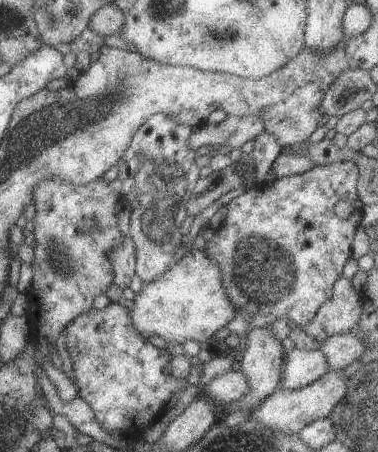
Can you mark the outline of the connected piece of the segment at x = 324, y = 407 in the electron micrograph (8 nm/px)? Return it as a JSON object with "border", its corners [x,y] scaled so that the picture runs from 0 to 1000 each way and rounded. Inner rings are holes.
{"border":[[[868,819],[847,838],[820,852],[770,863],[735,856],[677,903],[667,903],[661,925],[717,945],[725,954],[788,960],[817,936],[873,920],[881,905],[913,887],[923,834],[910,819]]]}

